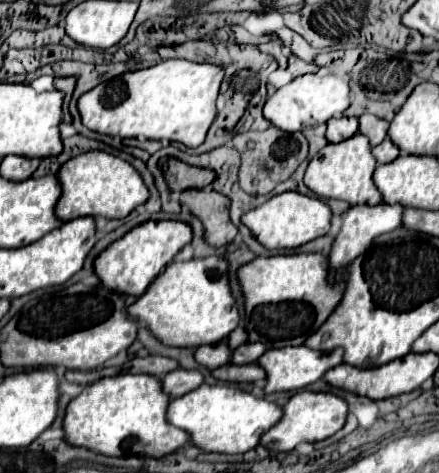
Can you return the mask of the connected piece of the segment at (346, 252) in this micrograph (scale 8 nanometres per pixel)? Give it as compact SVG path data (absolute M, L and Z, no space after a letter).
M381 203L381 205L355 205L351 207L345 215L343 215L343 227L339 231L339 235L335 237L335 243L333 243L333 249L329 253L329 263L331 263L331 271L337 273L341 267L347 267L357 255L361 255L361 251L365 249L365 245L371 243L373 237L377 235L383 235L383 233L389 233L397 227L403 225L403 211L405 207L403 205L389 205L389 203Z

